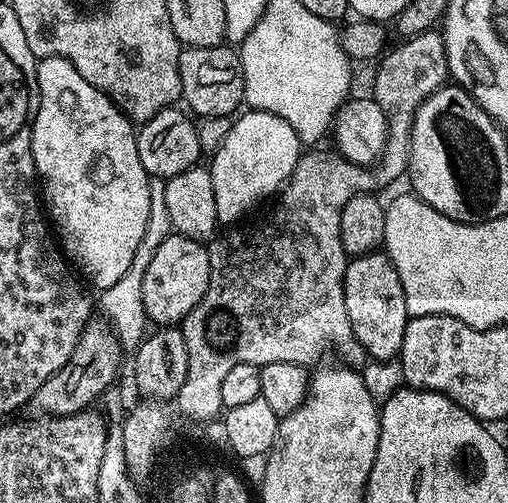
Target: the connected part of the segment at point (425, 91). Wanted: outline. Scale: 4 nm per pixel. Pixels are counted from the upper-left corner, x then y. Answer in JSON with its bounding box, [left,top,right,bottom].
[176,30,448,422]

